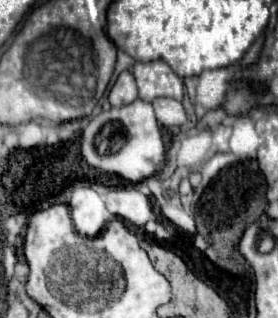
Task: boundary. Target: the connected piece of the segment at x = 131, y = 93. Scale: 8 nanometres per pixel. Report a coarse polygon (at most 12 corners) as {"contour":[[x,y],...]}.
{"contour":[[124,70],[114,82],[108,100],[124,106],[138,98],[132,72]]}

